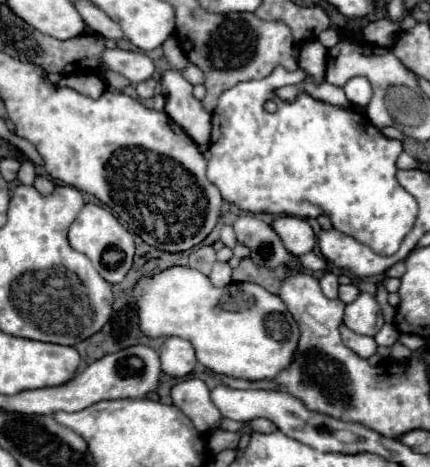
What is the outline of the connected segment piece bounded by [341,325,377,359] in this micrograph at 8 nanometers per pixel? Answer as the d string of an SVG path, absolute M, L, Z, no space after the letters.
M341 325L341 337L343 337L343 343L363 359L369 359L371 355L377 353L377 343L373 337L357 335L357 333L349 331L345 325Z

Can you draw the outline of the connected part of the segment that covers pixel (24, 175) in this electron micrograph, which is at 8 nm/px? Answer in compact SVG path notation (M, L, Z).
M23 157L23 163L21 163L21 169L19 169L17 179L19 179L21 185L33 185L33 179L35 179L35 163L29 161L27 157Z

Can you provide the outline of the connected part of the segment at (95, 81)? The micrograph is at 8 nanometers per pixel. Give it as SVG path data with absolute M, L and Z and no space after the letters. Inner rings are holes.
M65 75L57 85L75 89L81 95L87 95L91 99L99 99L101 93L105 91L105 83L95 75L69 75L69 77Z

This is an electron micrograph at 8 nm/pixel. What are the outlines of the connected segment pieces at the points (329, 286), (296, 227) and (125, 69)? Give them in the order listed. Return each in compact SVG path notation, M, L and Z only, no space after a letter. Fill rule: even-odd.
M325 273L321 277L321 289L329 299L337 299L337 291L339 291L339 283L337 283L337 275L335 273Z
M289 215L279 217L273 221L273 229L279 233L285 249L291 251L293 255L305 255L317 243L311 225L299 217L289 217Z
M105 49L103 59L109 69L125 75L133 85L145 81L153 75L155 65L151 57L141 51L123 51L123 49Z

